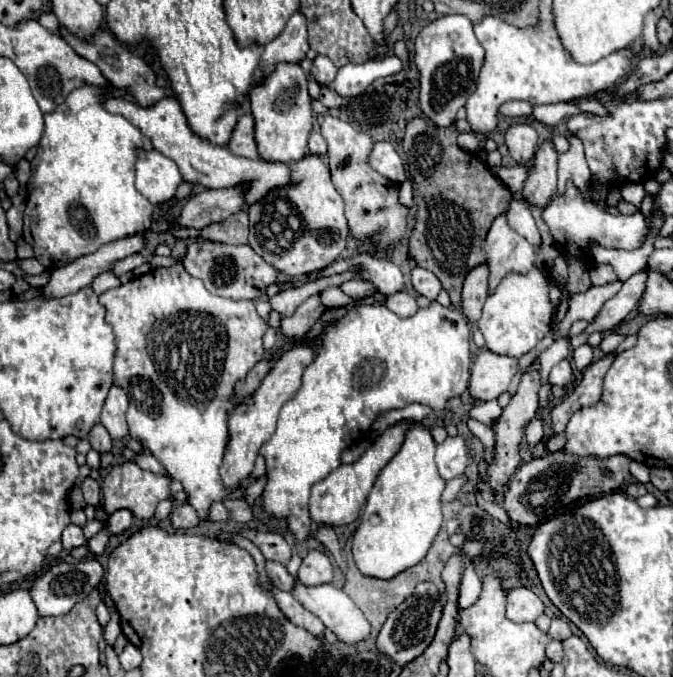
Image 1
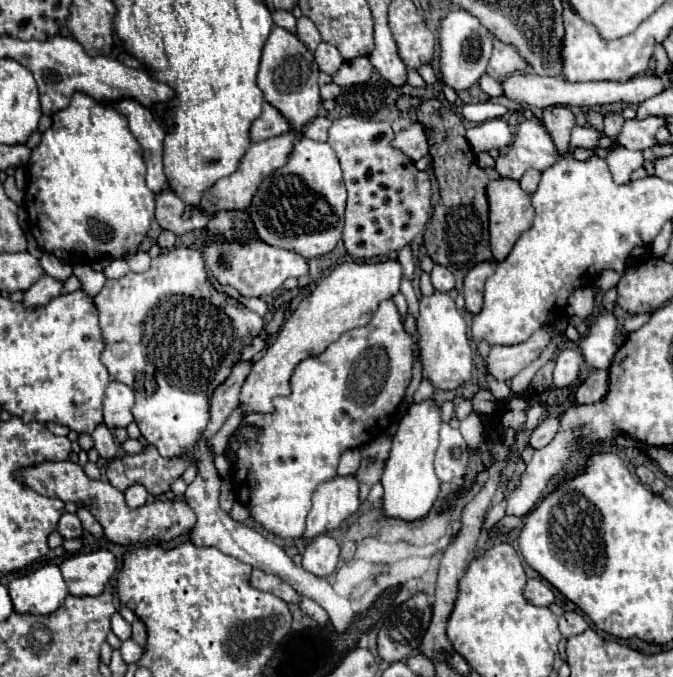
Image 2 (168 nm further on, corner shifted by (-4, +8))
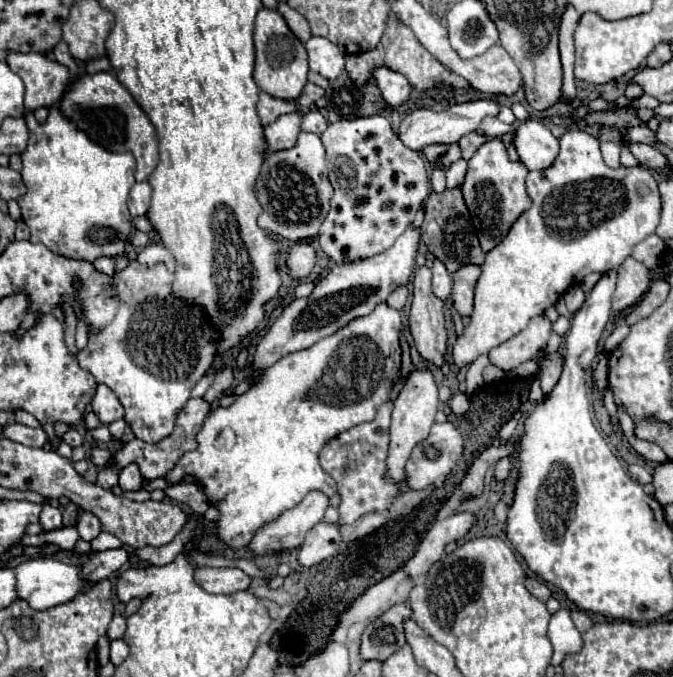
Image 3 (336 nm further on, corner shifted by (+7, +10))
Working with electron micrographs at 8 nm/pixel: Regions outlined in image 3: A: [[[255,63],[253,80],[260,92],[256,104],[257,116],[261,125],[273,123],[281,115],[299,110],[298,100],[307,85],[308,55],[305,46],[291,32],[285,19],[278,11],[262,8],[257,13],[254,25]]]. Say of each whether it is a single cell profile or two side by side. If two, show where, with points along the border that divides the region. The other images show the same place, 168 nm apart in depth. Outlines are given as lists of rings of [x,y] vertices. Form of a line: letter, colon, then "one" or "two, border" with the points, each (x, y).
A: two, border (260, 91), (263, 90), (283, 100), (297, 102)

